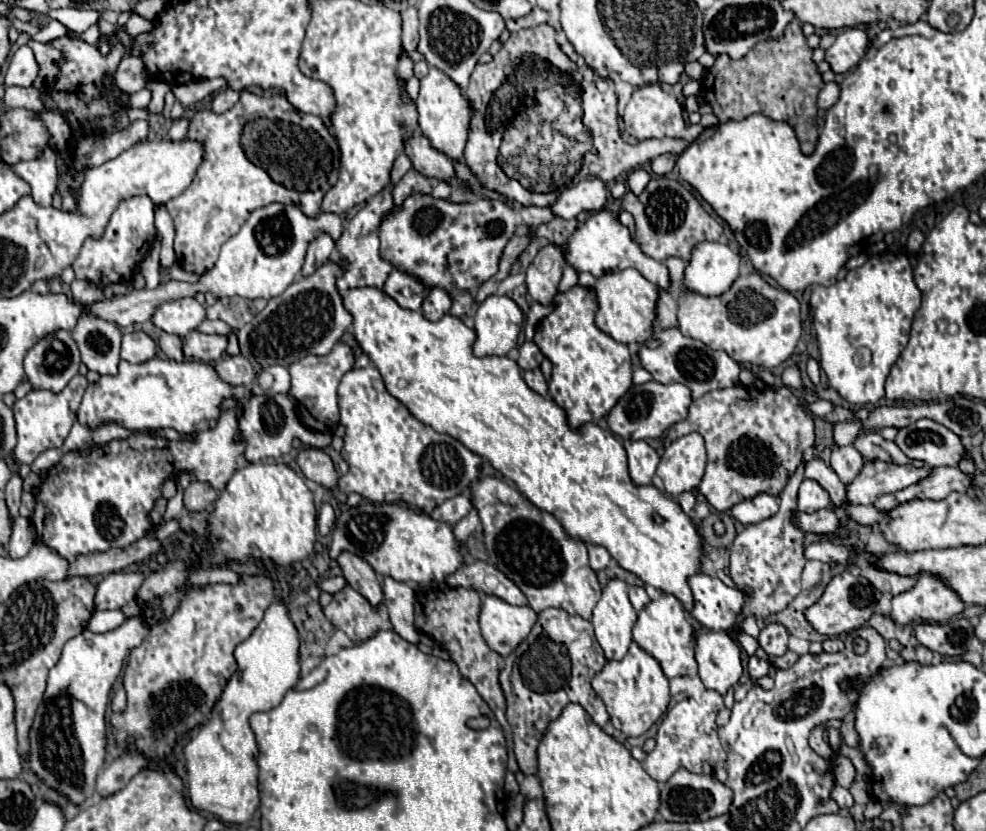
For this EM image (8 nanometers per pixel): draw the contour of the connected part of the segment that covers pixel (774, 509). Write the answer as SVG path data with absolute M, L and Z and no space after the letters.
M760 493L760 495L756 495L752 499L746 499L746 501L732 507L734 519L740 521L742 525L760 523L762 519L770 519L776 513L778 513L778 503L768 493Z

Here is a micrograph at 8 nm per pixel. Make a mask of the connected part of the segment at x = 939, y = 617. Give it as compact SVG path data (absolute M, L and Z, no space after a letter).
M922 575L910 591L892 597L890 619L904 627L912 621L946 623L952 615L962 613L964 603L934 575Z

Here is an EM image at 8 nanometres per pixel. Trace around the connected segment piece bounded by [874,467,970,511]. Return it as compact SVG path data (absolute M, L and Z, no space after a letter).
M957 467L932 468L930 475L920 483L906 487L902 491L880 495L874 505L882 511L890 511L896 505L914 501L914 499L944 499L952 491L968 491L970 489L970 477L966 477Z

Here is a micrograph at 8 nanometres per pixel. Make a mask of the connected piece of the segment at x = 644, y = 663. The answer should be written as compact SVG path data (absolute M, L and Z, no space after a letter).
M636 643L630 645L626 659L608 661L606 667L592 679L592 687L604 701L610 713L610 723L628 737L644 735L658 719L664 717L670 703L670 683L666 675L662 673L658 661Z

